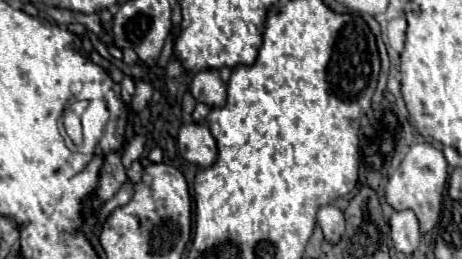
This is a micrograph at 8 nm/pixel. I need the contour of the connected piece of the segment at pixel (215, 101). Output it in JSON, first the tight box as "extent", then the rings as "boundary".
{"extent":[191,71,225,107],"boundary":[[[201,71],[193,77],[191,95],[197,103],[207,107],[223,107],[225,105],[225,85],[219,77],[219,71]]]}

